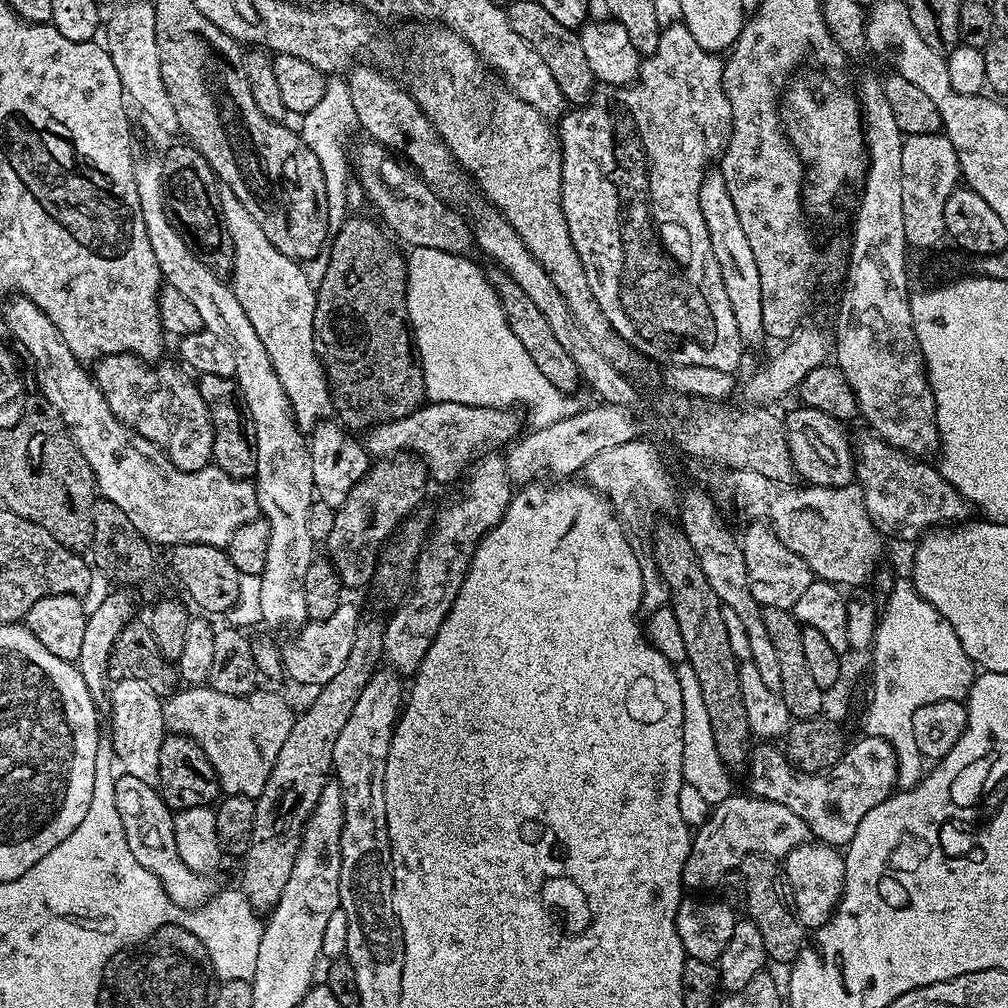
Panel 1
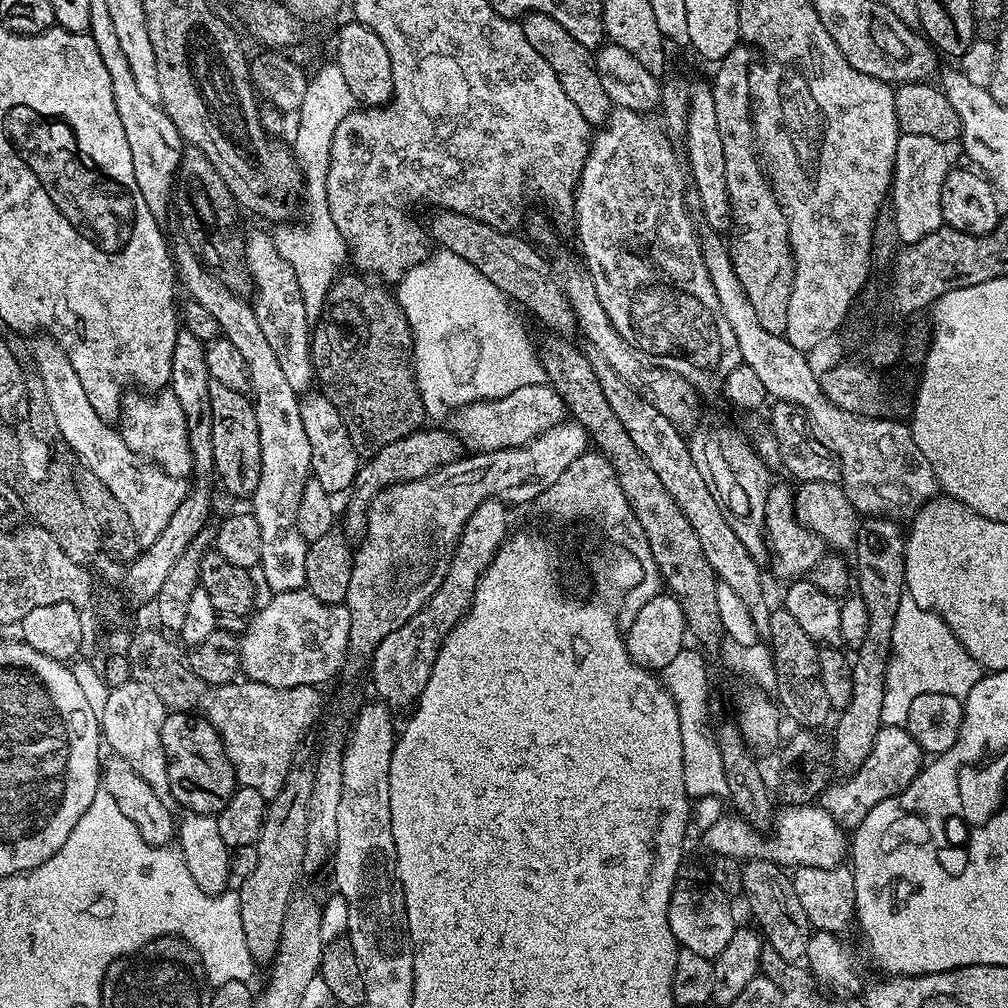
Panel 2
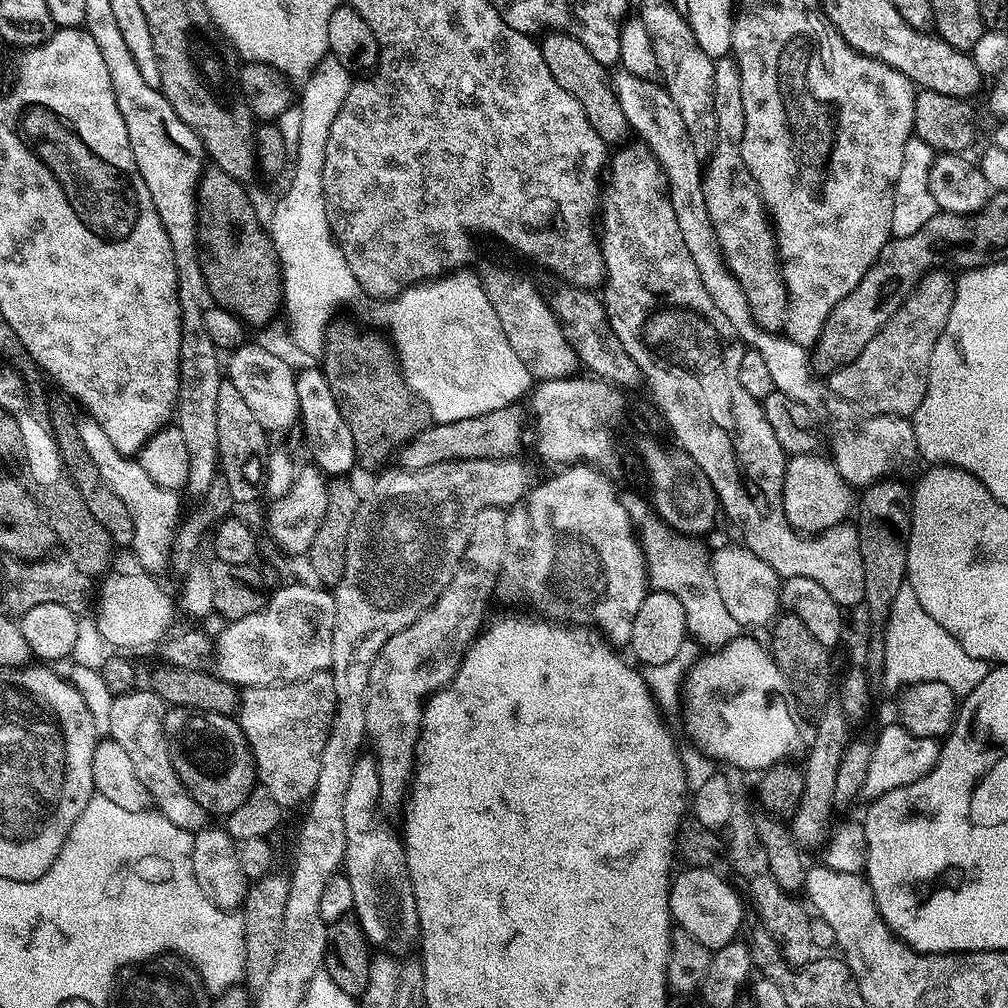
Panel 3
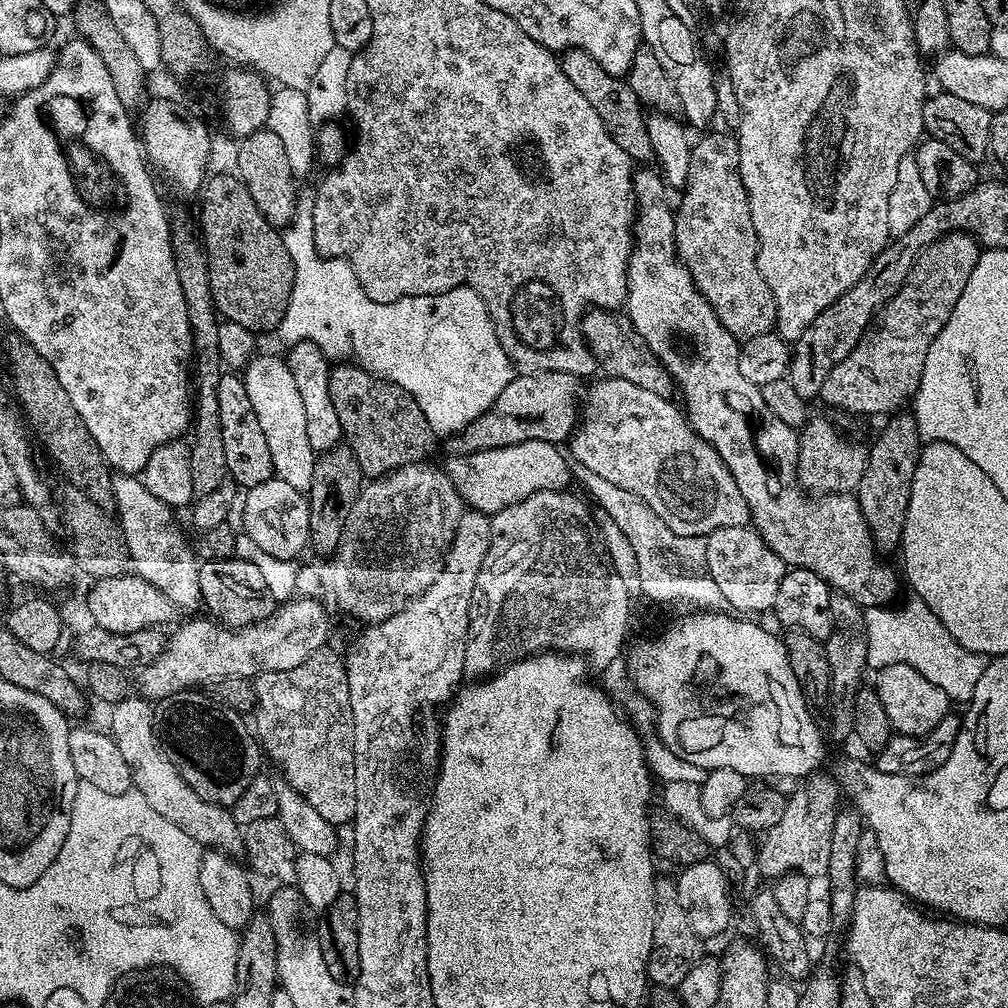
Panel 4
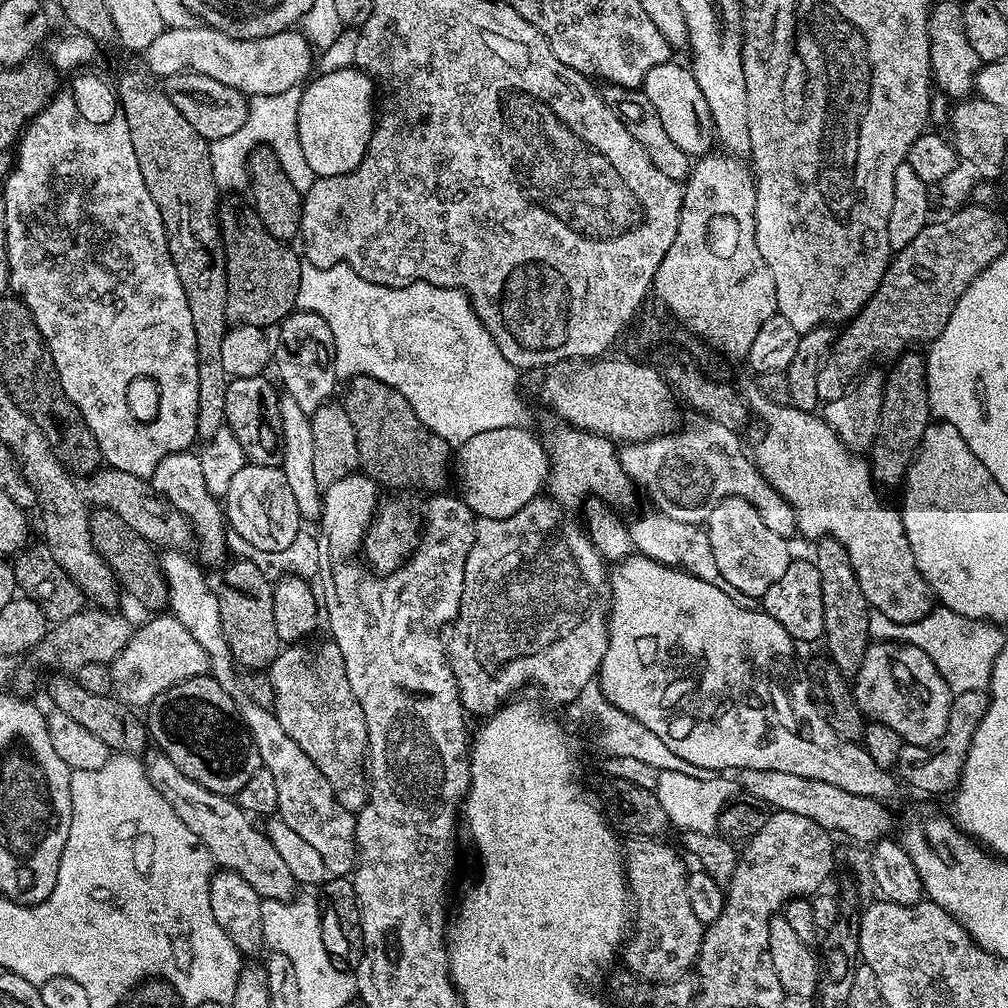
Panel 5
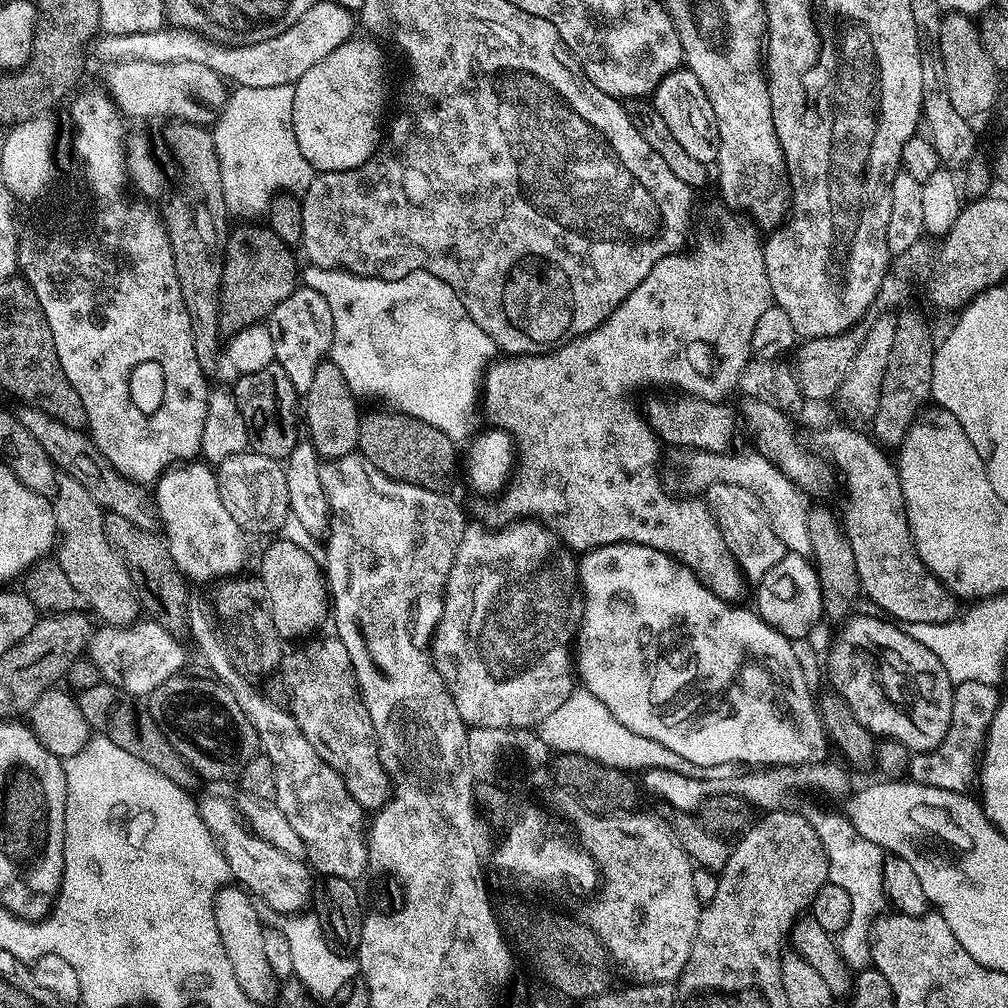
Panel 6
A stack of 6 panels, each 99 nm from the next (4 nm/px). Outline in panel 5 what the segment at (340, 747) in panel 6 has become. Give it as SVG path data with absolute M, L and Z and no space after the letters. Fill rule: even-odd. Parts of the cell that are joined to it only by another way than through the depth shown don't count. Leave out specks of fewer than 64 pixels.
M331 642L310 643L293 643L281 650L272 662L275 668L288 668L288 672L292 672L292 676L280 676L280 688L288 688L288 692L280 692L280 711L276 717L280 722L300 720L300 716L304 716L304 747L301 749L306 758L318 766L321 774L328 772L326 782L330 782L336 801L347 812L356 814L368 800L366 714L362 714L362 706L358 706L358 698L354 698L354 690L350 690L342 650ZM288 696L296 696L292 716L284 716ZM300 704L304 704L304 712L300 712ZM296 712L300 712L300 716L296 716Z

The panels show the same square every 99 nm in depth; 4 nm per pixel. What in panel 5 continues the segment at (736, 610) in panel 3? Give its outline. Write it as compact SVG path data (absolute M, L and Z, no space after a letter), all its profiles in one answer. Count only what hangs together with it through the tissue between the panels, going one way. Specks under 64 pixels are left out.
M727 496L722 503L714 506L714 510L710 510L706 531L720 580L741 597L764 597L766 590L770 590L770 586L786 574L786 566L790 566L794 559L793 553L788 553L789 541L774 534L774 530L770 530L760 517L756 505L741 496Z

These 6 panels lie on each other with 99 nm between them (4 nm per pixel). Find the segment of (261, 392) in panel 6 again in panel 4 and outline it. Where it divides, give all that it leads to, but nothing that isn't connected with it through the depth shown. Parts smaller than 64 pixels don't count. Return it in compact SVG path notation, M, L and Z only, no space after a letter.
M239 375L222 376L221 382L218 383L218 403L225 466L231 481L241 489L247 490L273 479L274 462L270 458L270 446L266 446L266 434L262 434L262 426L258 426L258 418Z

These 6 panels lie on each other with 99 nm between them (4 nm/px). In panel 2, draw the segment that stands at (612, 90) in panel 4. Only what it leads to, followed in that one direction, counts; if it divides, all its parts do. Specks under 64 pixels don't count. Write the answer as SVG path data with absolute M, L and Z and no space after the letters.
M530 12L523 17L522 27L526 34L526 42L530 42L530 46L534 46L534 50L538 50L542 58L546 58L546 62L550 62L550 70L554 70L558 82L562 82L562 90L566 90L570 102L578 106L582 118L586 118L590 126L603 126L614 105L598 76L593 49L582 46L582 42L578 42L578 38L574 38L574 34L570 34L570 30L562 26L562 22L554 22L550 14Z

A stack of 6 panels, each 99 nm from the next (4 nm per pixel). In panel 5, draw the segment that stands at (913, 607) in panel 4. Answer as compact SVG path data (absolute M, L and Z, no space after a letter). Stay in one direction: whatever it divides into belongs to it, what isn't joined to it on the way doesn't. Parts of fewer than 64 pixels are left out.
M943 606L933 607L932 613L926 618L909 624L895 624L886 618L886 614L878 611L873 611L868 618L868 635L873 641L899 641L922 650L922 654L934 662L938 674L942 674L953 693L984 690L991 685L994 662L1006 642L1004 632L1005 629L999 624L990 624L987 620L971 620Z

